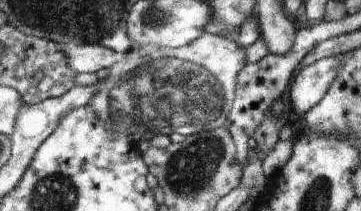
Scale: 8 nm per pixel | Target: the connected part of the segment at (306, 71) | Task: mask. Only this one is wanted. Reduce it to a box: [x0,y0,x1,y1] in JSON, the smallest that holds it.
[290,57,339,118]

